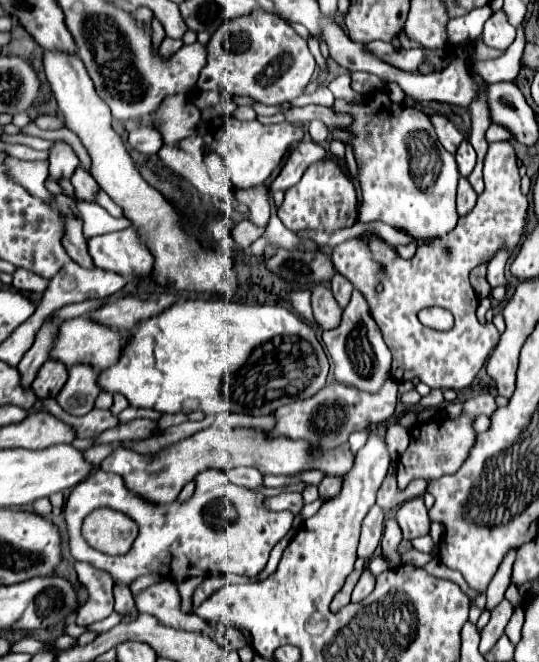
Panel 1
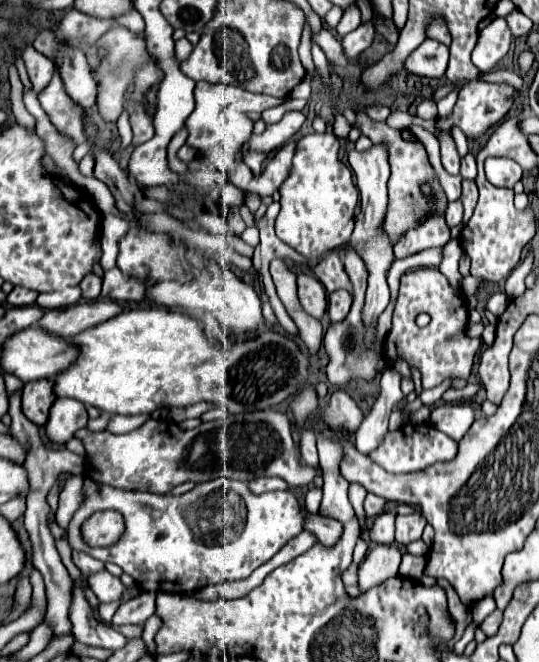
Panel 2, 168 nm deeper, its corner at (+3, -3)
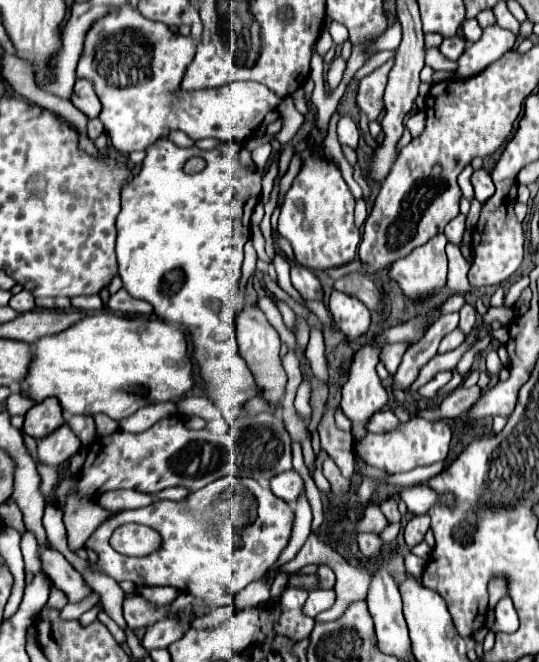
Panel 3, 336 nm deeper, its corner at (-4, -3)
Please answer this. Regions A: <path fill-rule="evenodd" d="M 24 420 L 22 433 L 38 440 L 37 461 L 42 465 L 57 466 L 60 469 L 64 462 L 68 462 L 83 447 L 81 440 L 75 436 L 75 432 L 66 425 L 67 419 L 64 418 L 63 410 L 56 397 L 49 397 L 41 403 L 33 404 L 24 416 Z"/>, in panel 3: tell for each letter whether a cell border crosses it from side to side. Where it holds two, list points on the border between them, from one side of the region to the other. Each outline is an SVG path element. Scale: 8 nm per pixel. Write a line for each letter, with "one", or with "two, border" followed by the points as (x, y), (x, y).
A: two, border (65, 424), (51, 432), (38, 440)

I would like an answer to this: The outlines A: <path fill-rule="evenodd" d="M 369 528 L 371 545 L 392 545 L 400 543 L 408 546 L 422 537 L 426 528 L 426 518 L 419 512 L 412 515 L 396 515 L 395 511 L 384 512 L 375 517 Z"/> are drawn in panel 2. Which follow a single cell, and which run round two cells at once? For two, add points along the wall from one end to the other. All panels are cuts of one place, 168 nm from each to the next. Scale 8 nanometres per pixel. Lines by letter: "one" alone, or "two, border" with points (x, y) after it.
A: two, border (395, 513), (394, 528), (395, 542)

